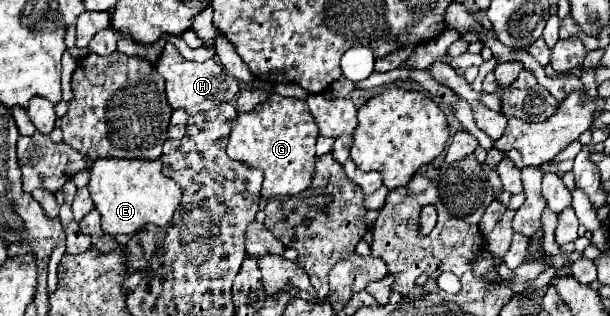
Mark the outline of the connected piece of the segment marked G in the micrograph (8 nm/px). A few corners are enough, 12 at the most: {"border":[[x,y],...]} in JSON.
{"border":[[304,100],[238,112],[228,156],[264,172],[262,198],[314,176],[318,126]]}

